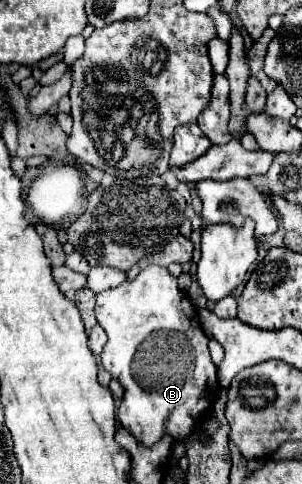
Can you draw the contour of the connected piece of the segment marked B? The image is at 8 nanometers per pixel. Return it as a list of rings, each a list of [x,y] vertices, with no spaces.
[[[151,265],[139,273],[133,281],[123,281],[111,291],[97,295],[97,323],[107,331],[107,345],[103,347],[101,367],[119,379],[125,387],[123,401],[117,409],[119,423],[129,429],[139,443],[151,447],[161,437],[169,435],[173,439],[187,439],[201,421],[201,415],[209,411],[217,399],[217,367],[211,361],[207,349],[207,335],[201,329],[199,315],[191,305],[189,297],[179,289],[177,279],[167,271],[167,267]]]

